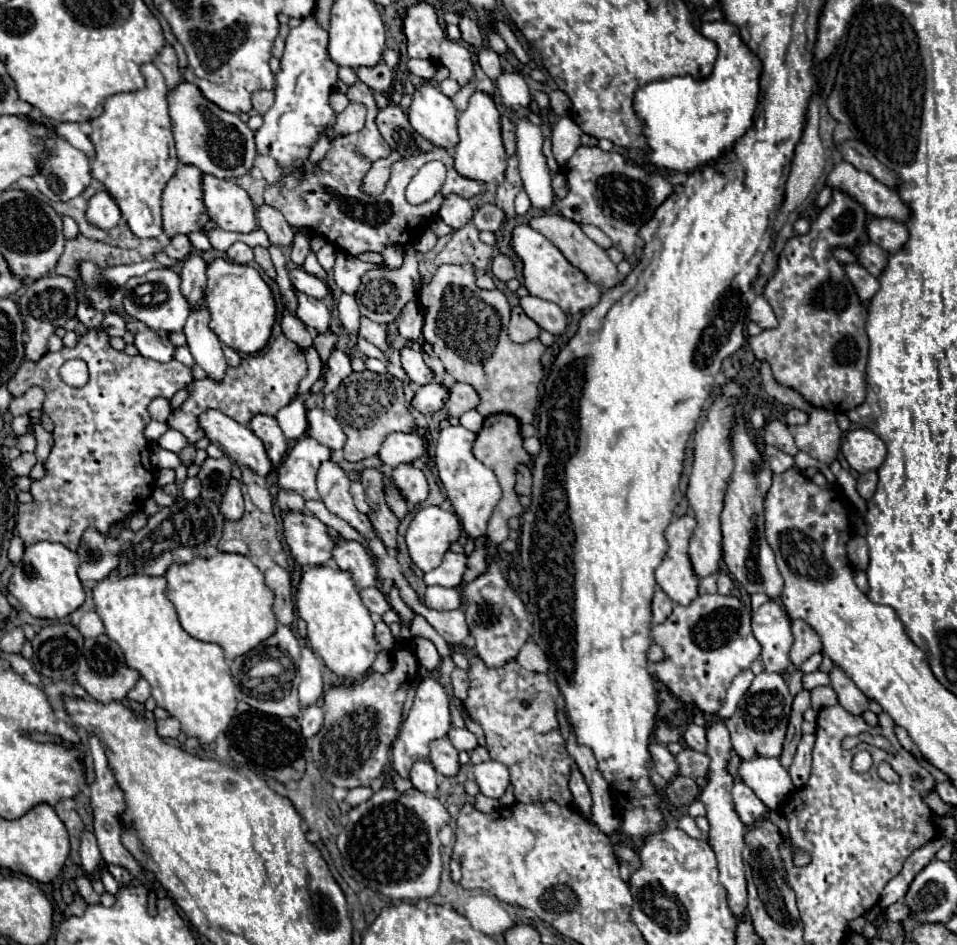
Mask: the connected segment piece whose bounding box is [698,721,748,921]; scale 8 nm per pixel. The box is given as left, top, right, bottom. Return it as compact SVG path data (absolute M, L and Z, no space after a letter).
M716 721L714 725L708 727L708 757L710 757L710 773L708 773L708 785L702 789L698 801L704 803L706 807L706 819L710 823L708 831L708 845L712 847L716 861L718 861L718 871L720 871L720 883L728 891L728 907L736 921L746 917L746 877L744 877L744 865L742 865L742 847L744 847L744 823L736 815L734 801L730 795L730 789L734 785L730 773L726 771L728 755L730 755L732 743L730 743L730 733L722 721Z

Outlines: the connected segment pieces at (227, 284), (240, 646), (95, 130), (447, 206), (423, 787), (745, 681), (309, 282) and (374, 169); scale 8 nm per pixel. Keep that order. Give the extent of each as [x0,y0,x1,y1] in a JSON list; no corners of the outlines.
[[204,259,276,355],[166,553,278,659],[90,63,178,237],[438,195,472,229],[410,761,438,793],[712,671,754,719],[288,269,328,299],[362,150,400,197]]

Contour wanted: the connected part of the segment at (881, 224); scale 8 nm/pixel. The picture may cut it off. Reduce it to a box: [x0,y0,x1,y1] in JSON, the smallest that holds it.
[866,217,908,253]

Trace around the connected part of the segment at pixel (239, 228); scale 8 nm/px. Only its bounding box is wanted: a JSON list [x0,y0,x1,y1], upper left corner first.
[202,175,258,233]

